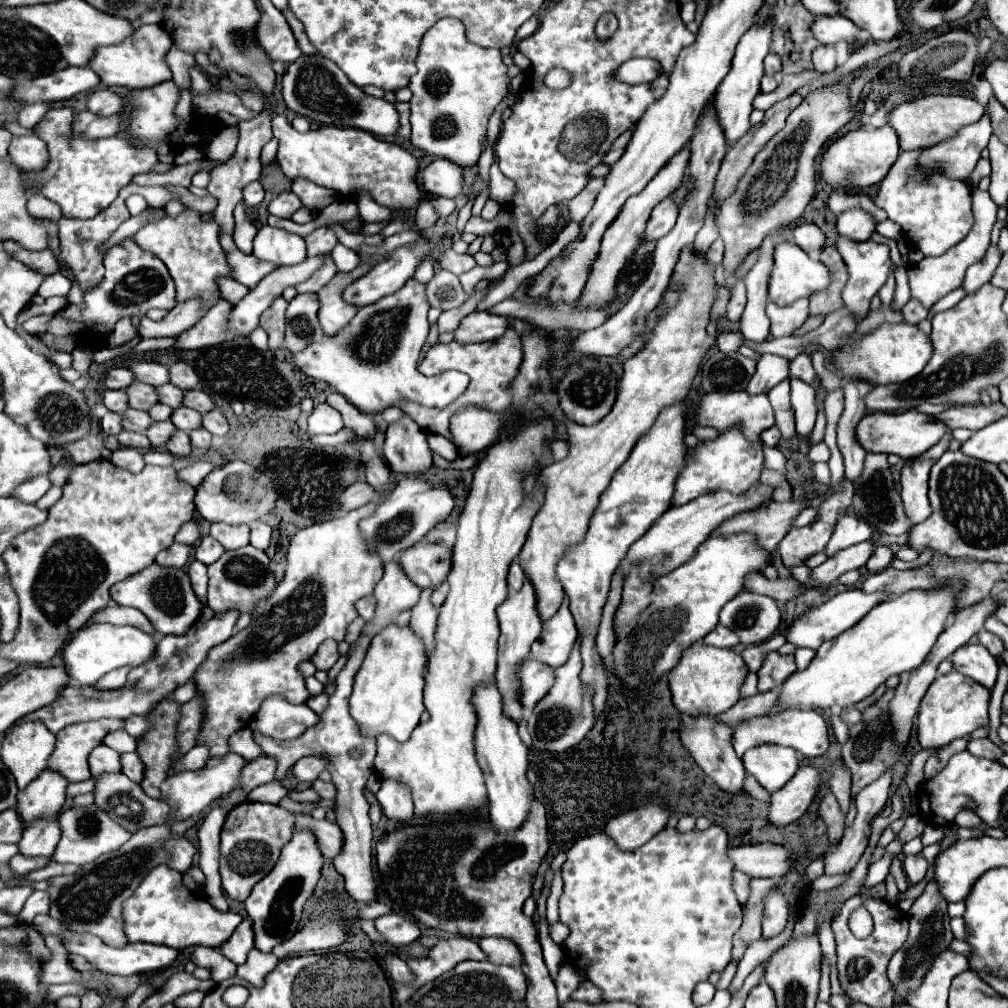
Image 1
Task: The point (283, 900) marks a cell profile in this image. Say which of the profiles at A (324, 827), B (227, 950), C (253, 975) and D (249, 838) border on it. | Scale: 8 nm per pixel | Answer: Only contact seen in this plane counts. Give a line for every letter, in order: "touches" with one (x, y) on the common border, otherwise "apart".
A: touches (315, 839)
B: touches (252, 930)
C: touches (262, 951)
D: touches (272, 867)

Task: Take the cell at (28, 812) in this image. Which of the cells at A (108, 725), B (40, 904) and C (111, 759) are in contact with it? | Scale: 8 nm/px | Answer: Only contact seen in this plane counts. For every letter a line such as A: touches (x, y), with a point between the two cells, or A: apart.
A: touches (59, 773)
B: apart
C: apart

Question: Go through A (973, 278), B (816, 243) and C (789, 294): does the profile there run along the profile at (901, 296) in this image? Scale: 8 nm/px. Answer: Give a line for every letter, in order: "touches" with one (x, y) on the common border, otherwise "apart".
A: apart
B: apart
C: apart

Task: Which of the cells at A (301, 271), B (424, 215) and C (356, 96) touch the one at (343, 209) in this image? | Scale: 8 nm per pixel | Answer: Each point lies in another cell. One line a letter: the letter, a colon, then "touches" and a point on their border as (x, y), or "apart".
A: apart
B: apart
C: apart

